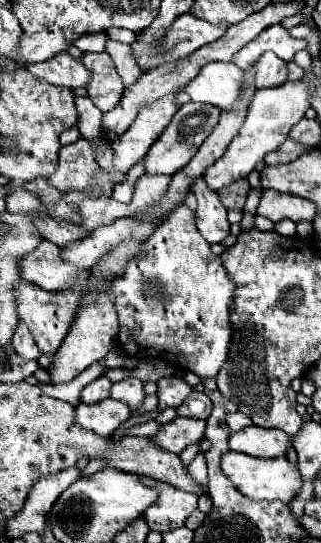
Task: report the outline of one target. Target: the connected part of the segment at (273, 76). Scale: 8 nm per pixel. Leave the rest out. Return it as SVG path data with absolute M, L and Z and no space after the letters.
M271 52L263 54L255 64L255 86L271 88L281 86L283 82L287 82L287 64Z

